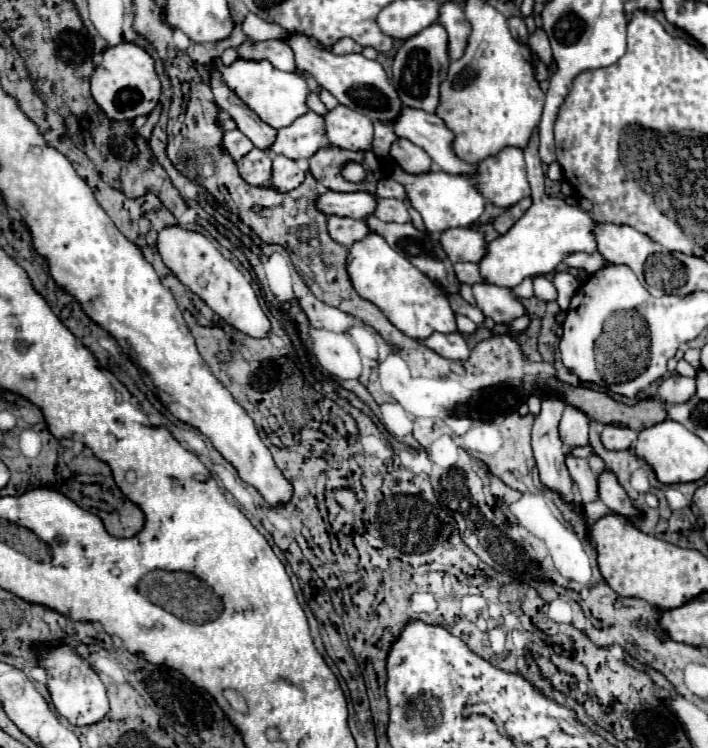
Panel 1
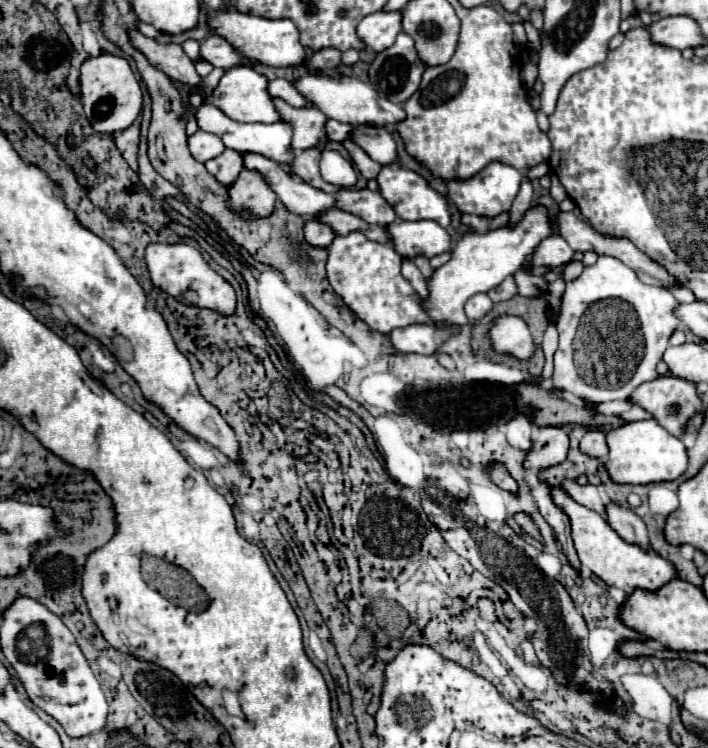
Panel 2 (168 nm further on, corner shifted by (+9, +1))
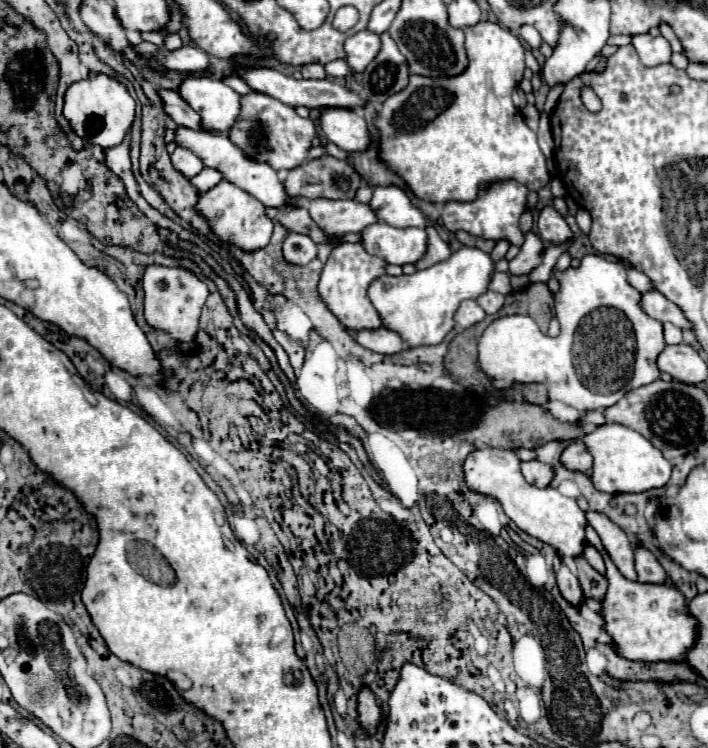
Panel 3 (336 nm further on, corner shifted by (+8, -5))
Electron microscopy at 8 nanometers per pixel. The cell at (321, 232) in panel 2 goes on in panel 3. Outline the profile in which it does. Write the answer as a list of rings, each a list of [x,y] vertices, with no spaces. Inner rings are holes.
[[[288,234],[284,240],[284,258],[292,264],[310,264],[318,254],[316,244],[306,234]]]

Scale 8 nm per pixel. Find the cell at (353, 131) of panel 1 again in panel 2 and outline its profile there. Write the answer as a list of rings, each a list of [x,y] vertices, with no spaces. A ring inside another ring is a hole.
[[[273,98],[273,104],[275,104],[275,110],[281,114],[281,120],[293,128],[291,146],[295,150],[307,150],[307,148],[319,146],[323,136],[323,126],[327,120],[323,112],[319,112],[315,106],[293,108],[281,98]]]

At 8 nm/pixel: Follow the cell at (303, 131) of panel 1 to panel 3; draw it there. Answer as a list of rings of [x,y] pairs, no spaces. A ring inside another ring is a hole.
[[[160,90],[158,94],[160,94],[160,98],[164,102],[164,110],[172,122],[176,122],[178,126],[188,126],[190,130],[204,130],[204,126],[200,126],[200,114],[196,114],[188,106],[188,102],[184,102],[184,98],[180,98],[178,92]]]

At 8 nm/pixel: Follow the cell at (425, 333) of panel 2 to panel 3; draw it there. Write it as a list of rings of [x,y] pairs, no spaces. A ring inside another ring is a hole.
[[[376,328],[376,330],[360,330],[356,334],[356,340],[368,348],[368,350],[374,350],[378,354],[398,354],[398,352],[404,352],[408,350],[408,342],[404,342],[400,338],[400,334],[396,334],[394,330],[388,330],[388,328]]]

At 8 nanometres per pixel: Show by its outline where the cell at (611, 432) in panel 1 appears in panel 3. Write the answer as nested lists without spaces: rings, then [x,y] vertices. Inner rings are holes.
[[[582,438],[574,440],[562,454],[562,464],[568,470],[580,470],[580,472],[590,472],[592,470],[592,456],[588,454],[588,448],[584,446]]]

